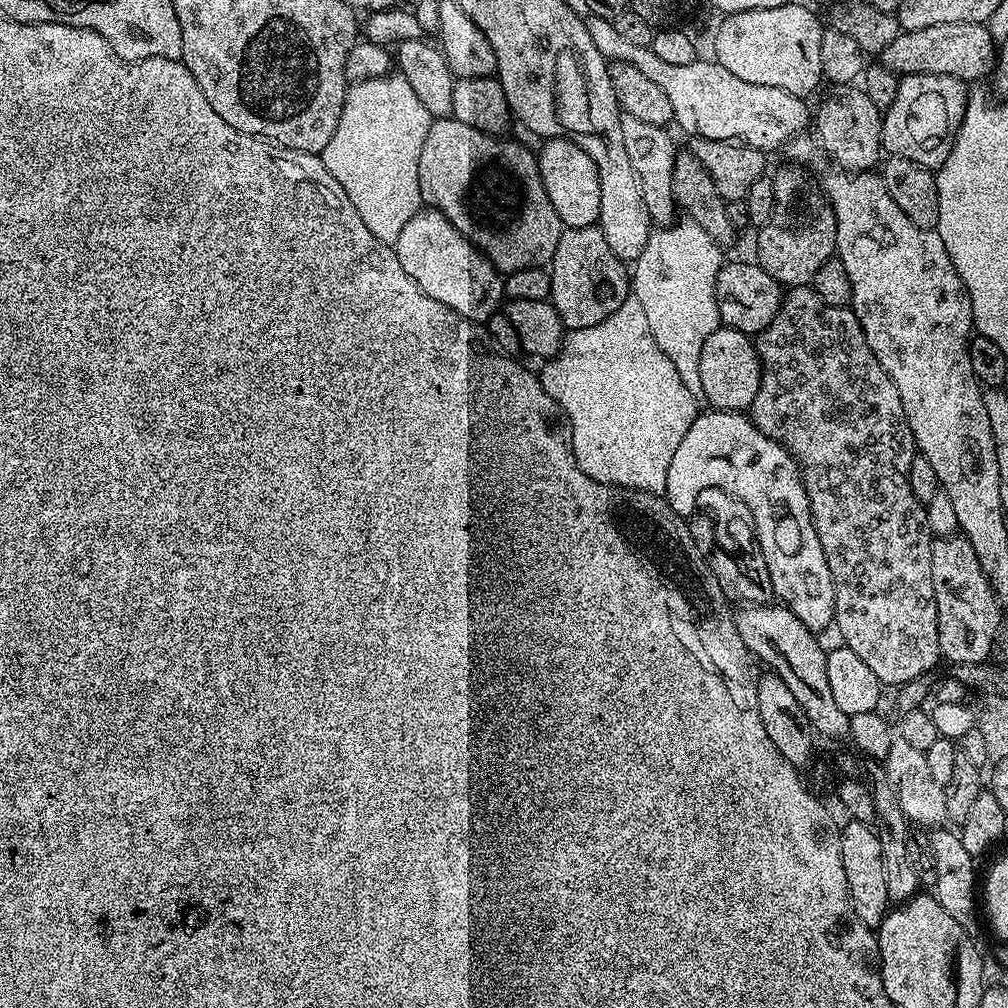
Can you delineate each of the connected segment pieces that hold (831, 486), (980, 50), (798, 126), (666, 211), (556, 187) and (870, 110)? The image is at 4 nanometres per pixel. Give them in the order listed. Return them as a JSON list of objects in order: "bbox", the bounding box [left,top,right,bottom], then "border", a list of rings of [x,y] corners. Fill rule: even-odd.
[{"bbox":[747,286,946,686],"border":[[[796,286],[791,289],[792,292],[783,297],[780,309],[776,315],[776,320],[770,322],[770,326],[766,326],[766,330],[759,333],[755,337],[754,343],[756,352],[760,356],[760,385],[758,386],[758,394],[754,394],[754,402],[750,409],[750,415],[747,417],[747,424],[752,427],[764,440],[772,442],[773,445],[780,451],[784,452],[788,460],[791,461],[793,468],[797,472],[800,482],[800,488],[803,490],[804,497],[808,502],[808,513],[812,519],[814,526],[814,536],[818,538],[818,548],[822,550],[822,558],[826,558],[826,566],[830,566],[830,574],[834,578],[834,586],[838,594],[838,614],[836,615],[836,627],[843,643],[847,644],[858,654],[862,654],[862,658],[866,658],[866,662],[870,662],[870,666],[874,666],[874,670],[878,670],[878,674],[882,674],[885,685],[901,686],[906,683],[914,682],[915,680],[923,680],[931,677],[931,672],[939,666],[940,663],[945,663],[946,657],[942,650],[942,634],[940,633],[940,611],[938,610],[938,598],[936,597],[936,588],[932,584],[932,559],[938,547],[938,537],[930,530],[929,519],[927,518],[927,510],[918,502],[918,498],[914,497],[912,488],[912,467],[916,461],[916,440],[913,437],[912,427],[906,418],[906,410],[902,406],[902,398],[898,398],[898,390],[894,386],[894,382],[890,378],[890,374],[886,374],[886,370],[882,370],[882,362],[878,362],[878,358],[874,358],[874,350],[870,350],[870,342],[866,342],[866,334],[862,334],[862,326],[858,322],[858,318],[852,313],[851,307],[839,308],[838,306],[830,306],[826,302],[822,302],[822,298],[818,298],[818,294],[810,286]],[[880,567],[888,568],[884,572],[884,576],[876,576],[880,572]]]},{"bbox":[878,22,997,82],"border":[[[941,22],[938,26],[922,26],[922,30],[901,31],[900,36],[894,38],[890,46],[886,46],[886,50],[878,53],[878,60],[901,78],[918,74],[942,74],[965,82],[973,82],[972,80],[980,80],[983,76],[985,79],[991,73],[996,63],[997,51],[997,41],[990,34],[987,23]]]},{"bbox":[586,15,810,154],"border":[[[589,15],[586,20],[590,39],[594,41],[594,46],[598,46],[598,54],[602,54],[609,62],[619,62],[636,67],[639,72],[646,74],[650,82],[655,82],[670,98],[672,107],[672,119],[684,132],[689,132],[689,137],[714,138],[715,140],[730,140],[741,144],[749,144],[759,152],[771,154],[775,148],[783,149],[788,141],[795,136],[801,135],[804,128],[810,124],[810,108],[807,108],[805,97],[790,94],[785,88],[778,86],[758,86],[758,82],[742,82],[742,78],[737,78],[735,74],[730,74],[730,70],[723,68],[721,64],[713,62],[711,59],[704,60],[698,58],[690,66],[674,66],[671,62],[665,62],[652,53],[649,46],[634,46],[622,34],[618,34],[615,23],[606,18],[598,18]]]},{"bbox":[620,112,678,226],"border":[[[621,112],[620,121],[622,122],[622,142],[626,145],[626,155],[634,166],[638,186],[642,186],[642,202],[646,202],[646,210],[650,214],[653,225],[667,226],[673,223],[678,212],[671,188],[678,146],[672,141],[667,127],[659,128],[650,122],[642,122],[639,118],[634,118],[634,114],[625,112]]]},{"bbox":[539,138,600,228],"border":[[[548,138],[543,141],[544,149],[539,149],[540,181],[546,186],[546,194],[550,198],[550,206],[558,210],[558,218],[564,228],[590,228],[600,219],[600,179],[598,166],[594,166],[594,158],[582,150],[573,140]]]},{"bbox":[814,86,882,172],"border":[[[836,86],[833,92],[814,108],[814,128],[823,155],[837,160],[846,172],[866,172],[875,169],[882,160],[882,109],[874,106],[860,86]]]}]

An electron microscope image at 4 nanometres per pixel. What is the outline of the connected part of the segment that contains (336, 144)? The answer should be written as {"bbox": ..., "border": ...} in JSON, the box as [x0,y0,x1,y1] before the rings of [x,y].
{"bbox":[322,74,433,245],"border":[[[389,74],[370,78],[349,87],[342,118],[338,118],[338,130],[334,130],[334,138],[330,138],[322,154],[326,170],[334,174],[336,181],[346,190],[346,198],[354,202],[358,218],[362,218],[370,234],[384,244],[395,245],[398,234],[402,234],[402,226],[406,226],[422,207],[418,190],[418,158],[422,158],[422,142],[426,142],[433,119],[404,76]]]}

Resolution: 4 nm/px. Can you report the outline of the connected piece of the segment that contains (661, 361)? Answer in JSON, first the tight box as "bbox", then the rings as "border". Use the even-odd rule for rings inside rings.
{"bbox":[538,294,698,500],"border":[[[630,294],[610,318],[594,326],[571,329],[559,352],[543,364],[544,369],[538,372],[539,382],[568,417],[572,427],[572,453],[578,466],[606,486],[641,491],[653,498],[668,500],[670,466],[674,466],[686,434],[696,425],[698,401],[686,390],[682,378],[678,378],[674,362],[670,362],[658,342],[654,342],[642,302]]]}

